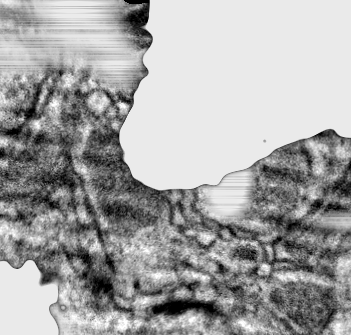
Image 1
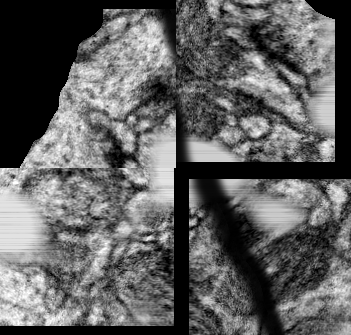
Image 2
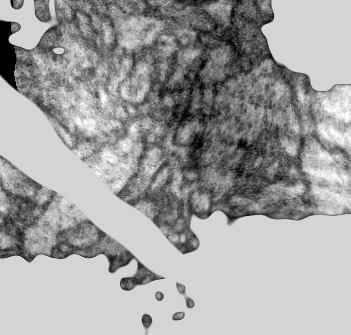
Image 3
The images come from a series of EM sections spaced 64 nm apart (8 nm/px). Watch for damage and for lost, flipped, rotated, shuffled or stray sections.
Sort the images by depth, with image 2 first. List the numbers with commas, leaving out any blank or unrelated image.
2, 1, 3

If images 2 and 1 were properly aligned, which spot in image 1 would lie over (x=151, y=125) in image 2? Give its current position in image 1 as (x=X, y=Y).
(x=131, y=284)

